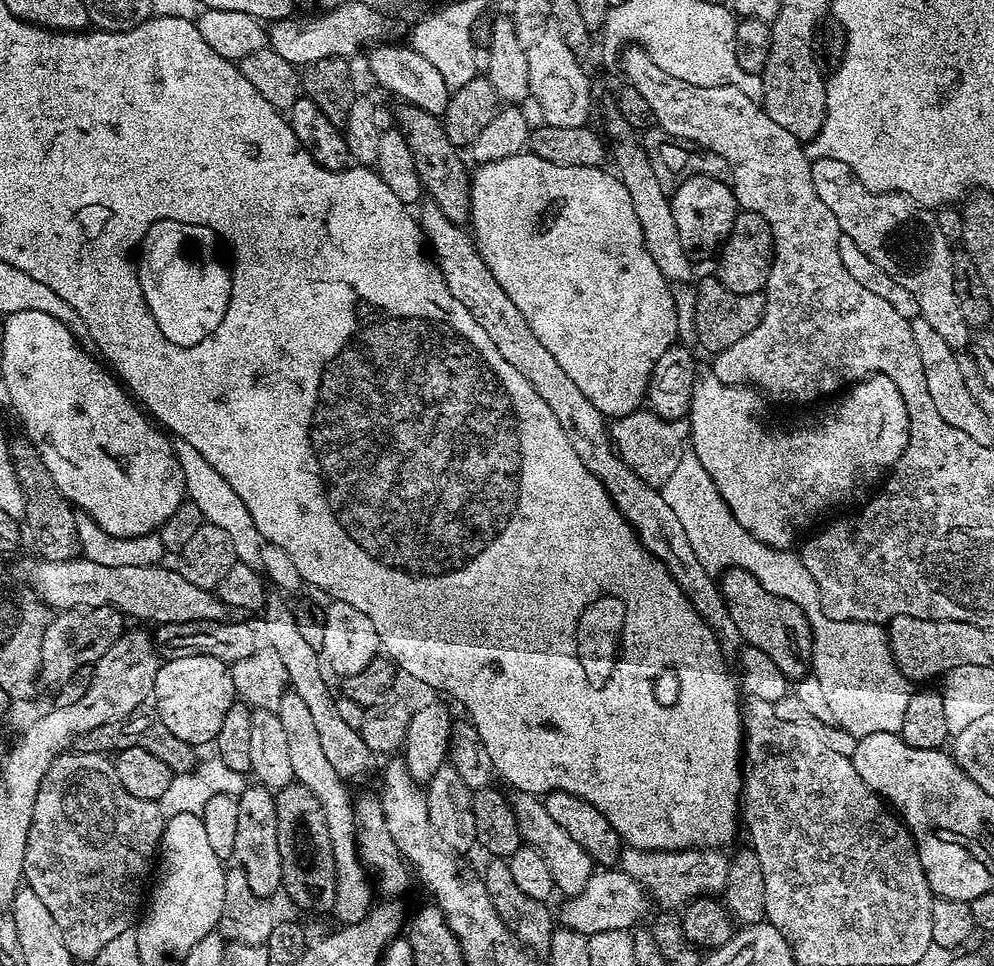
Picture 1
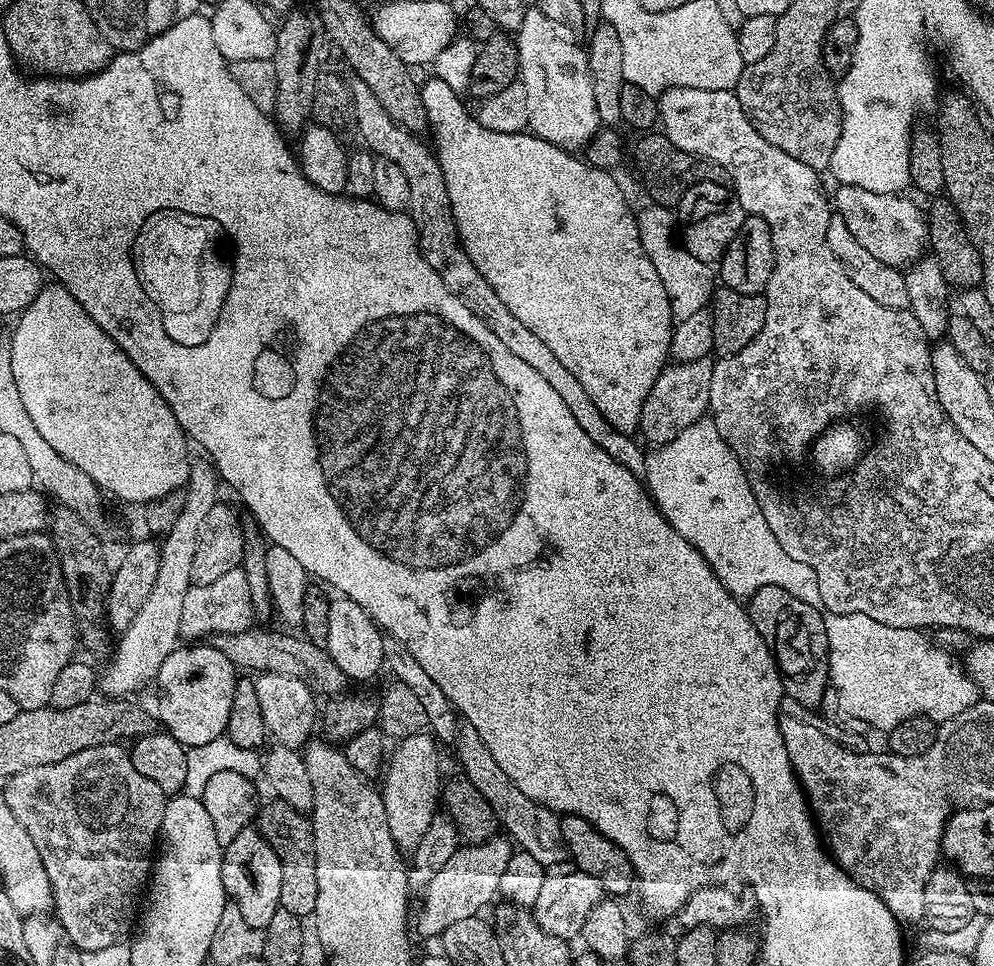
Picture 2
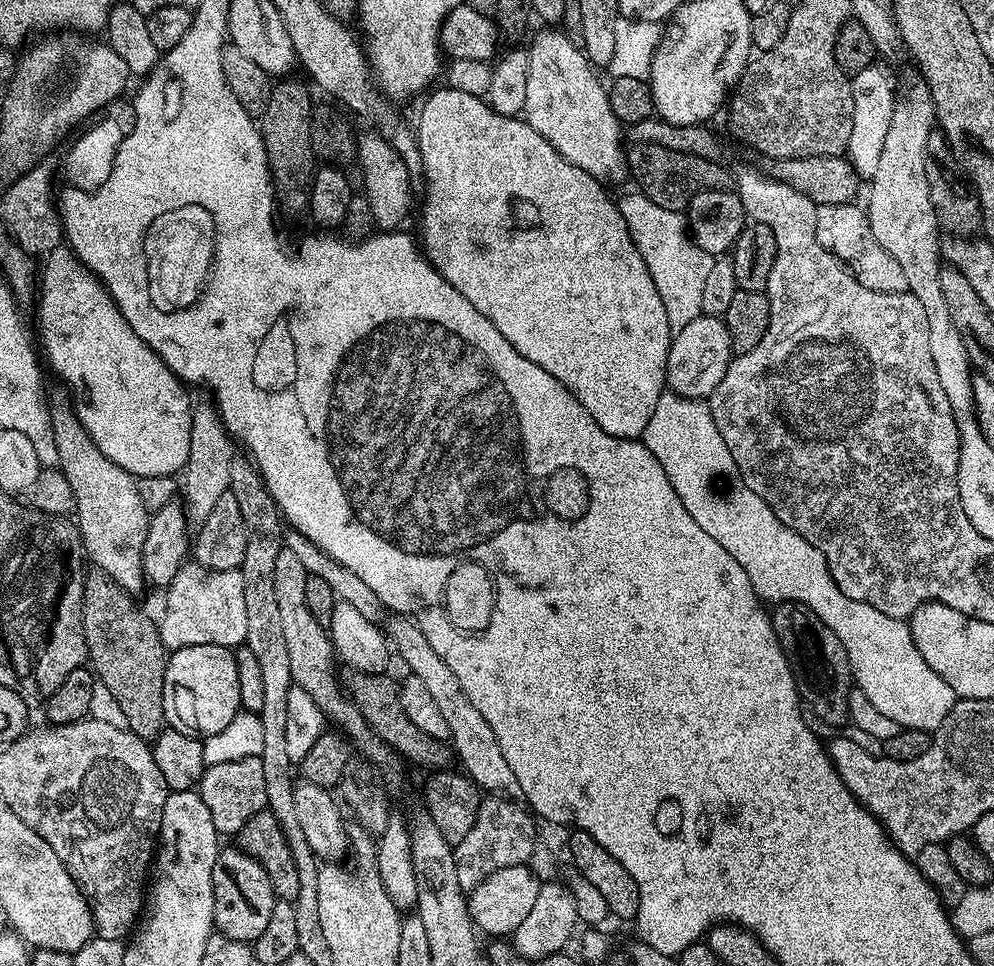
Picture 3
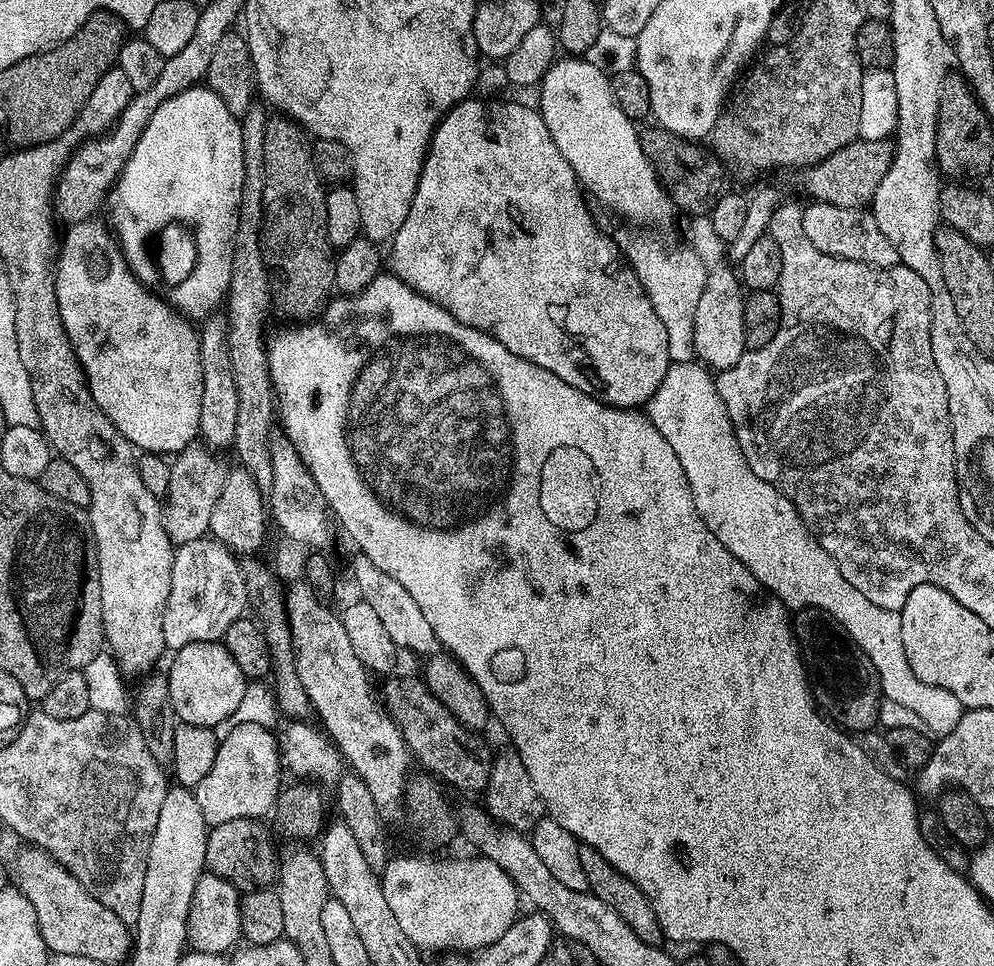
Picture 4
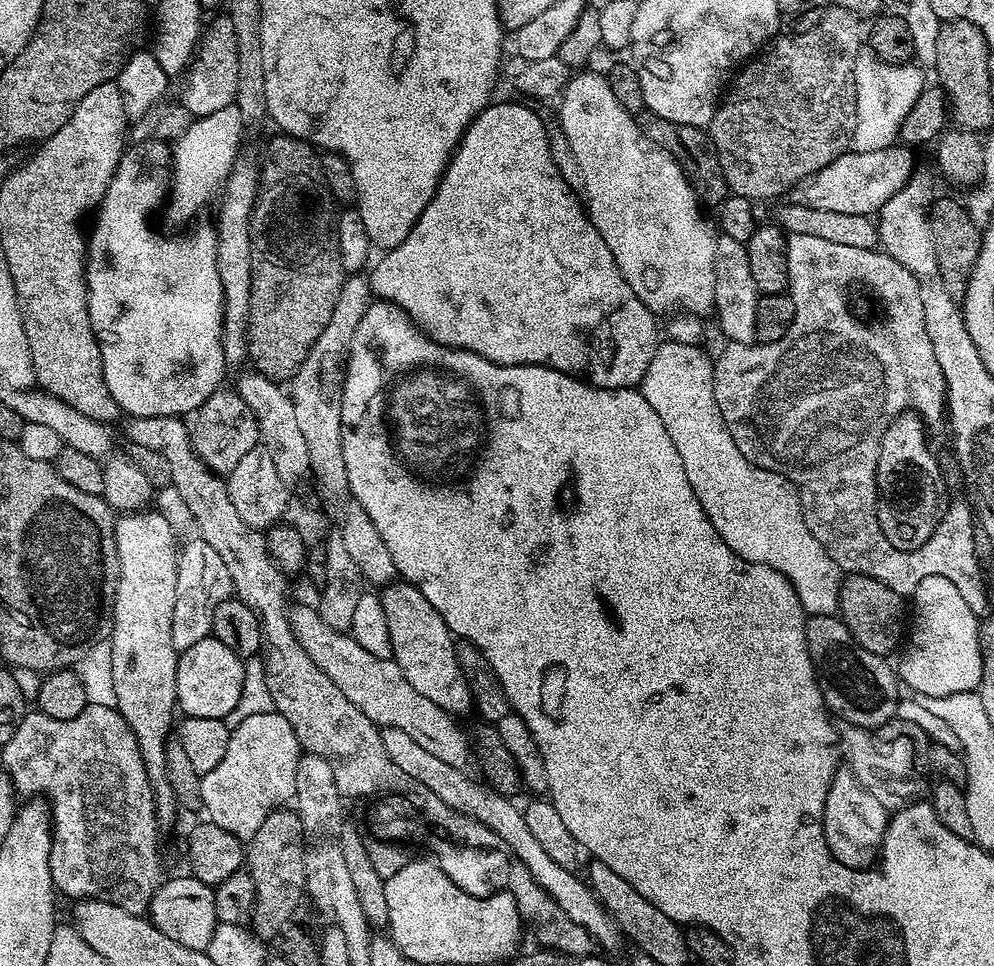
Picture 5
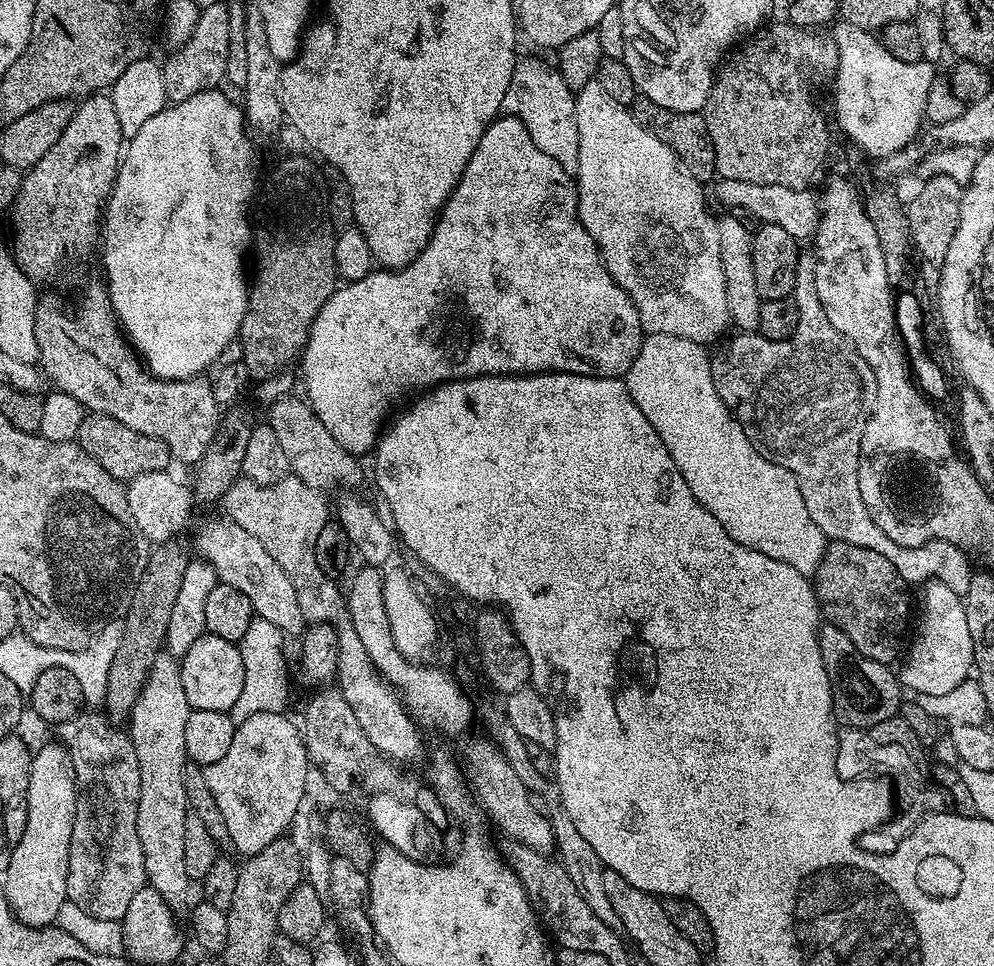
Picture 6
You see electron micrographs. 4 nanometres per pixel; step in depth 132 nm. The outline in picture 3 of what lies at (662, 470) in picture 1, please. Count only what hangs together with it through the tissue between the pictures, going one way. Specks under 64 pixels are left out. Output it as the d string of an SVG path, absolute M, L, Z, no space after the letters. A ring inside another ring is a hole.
M696 315L681 332L673 335L668 355L667 387L680 396L711 397L712 391L722 382L729 364L734 359L727 326L719 316Z

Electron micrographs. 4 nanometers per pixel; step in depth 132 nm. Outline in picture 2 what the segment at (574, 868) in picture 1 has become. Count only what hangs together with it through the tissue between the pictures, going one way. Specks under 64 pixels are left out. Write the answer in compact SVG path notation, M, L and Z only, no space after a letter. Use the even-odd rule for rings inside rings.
M466 722L461 723L454 751L460 759L460 768L464 771L461 772L463 779L470 781L474 790L478 790L478 794L482 794L486 802L490 802L490 810L494 810L499 827L511 837L519 851L531 854L537 862L542 862L545 866L560 864L569 859L557 813L526 798L526 794L522 794L522 790L518 790L518 786L514 786L510 778L506 778L506 770L502 770L502 766L498 766L497 760L494 759L494 754L486 750L486 742L478 738L478 730L474 730L474 726Z

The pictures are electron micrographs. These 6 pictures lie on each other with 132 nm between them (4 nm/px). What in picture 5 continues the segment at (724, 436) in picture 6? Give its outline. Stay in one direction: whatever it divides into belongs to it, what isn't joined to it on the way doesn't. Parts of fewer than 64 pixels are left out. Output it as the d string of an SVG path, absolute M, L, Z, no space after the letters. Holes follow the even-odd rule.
M665 339L650 358L638 390L646 398L646 402L654 406L658 418L662 418L666 434L670 434L678 450L678 458L682 458L682 466L686 466L686 478L690 478L690 486L698 502L702 502L702 510L706 510L722 542L726 542L726 546L730 546L730 550L746 562L769 564L771 568L781 572L794 586L808 616L833 615L840 599L842 570L836 565L834 558L830 558L822 542L818 542L818 538L810 534L804 521L804 511L800 509L800 495L794 482L790 482L790 478L780 472L771 472L752 464L742 454L742 450L734 446L734 438L730 438L726 422L718 410L718 402L714 402L713 361L710 356L708 360L702 349L703 347L695 344L683 345L682 342Z

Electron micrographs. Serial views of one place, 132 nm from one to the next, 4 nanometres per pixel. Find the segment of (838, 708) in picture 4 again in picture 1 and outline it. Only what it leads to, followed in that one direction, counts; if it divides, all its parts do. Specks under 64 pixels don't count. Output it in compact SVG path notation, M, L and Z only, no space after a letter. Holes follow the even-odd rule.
M729 568L719 581L720 591L738 626L741 641L749 648L762 650L782 670L789 682L797 682L809 675L812 667L812 626L807 615L794 602L766 590L763 580L741 568Z

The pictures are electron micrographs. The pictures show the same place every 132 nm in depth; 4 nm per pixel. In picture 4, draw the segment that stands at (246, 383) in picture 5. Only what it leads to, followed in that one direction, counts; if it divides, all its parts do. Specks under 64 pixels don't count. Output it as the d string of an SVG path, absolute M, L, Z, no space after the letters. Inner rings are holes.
M276 436L272 439L268 510L271 519L273 516L289 541L294 541L312 550L328 549L327 547L332 540L333 525L330 521L327 505L323 496L318 492L317 484L309 474L308 468L301 462L301 456L298 455L295 446L284 436Z

